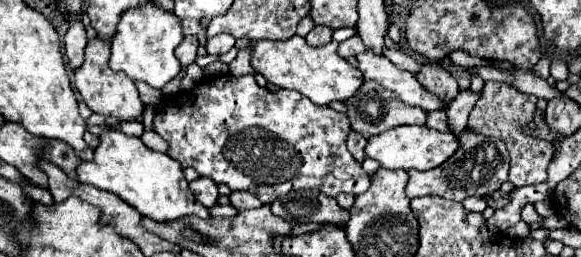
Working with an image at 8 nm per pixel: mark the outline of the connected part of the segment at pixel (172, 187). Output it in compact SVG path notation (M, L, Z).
M106 129L100 135L100 145L94 151L94 161L80 163L78 181L90 183L104 191L112 191L128 205L132 205L140 215L150 217L158 223L186 219L190 215L196 215L200 219L210 217L208 209L200 205L194 193L188 189L188 181L184 179L182 167L174 163L170 155L156 153L148 149L138 137L116 133L114 129Z

